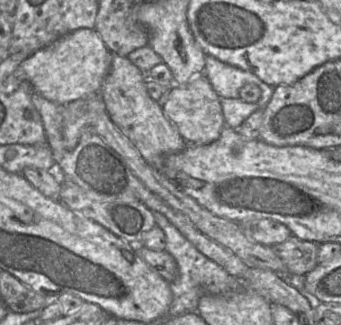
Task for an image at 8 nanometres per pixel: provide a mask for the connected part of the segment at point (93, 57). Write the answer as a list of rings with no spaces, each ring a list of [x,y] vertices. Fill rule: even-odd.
[[[81,28],[29,55],[20,65],[20,74],[32,89],[58,105],[97,95],[112,62],[113,54],[95,29]]]

